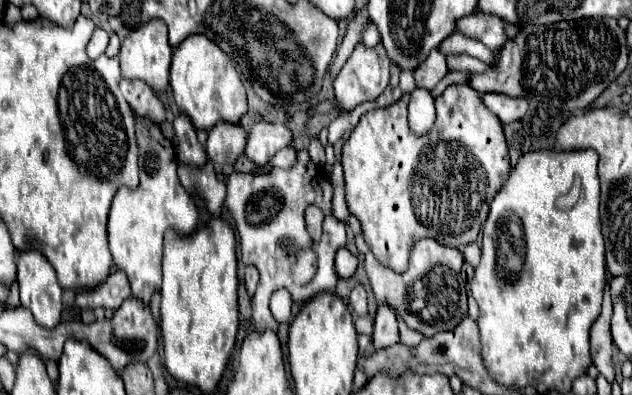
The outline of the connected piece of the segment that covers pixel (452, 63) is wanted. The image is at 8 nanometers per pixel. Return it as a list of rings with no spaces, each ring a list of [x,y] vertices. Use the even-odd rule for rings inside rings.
[[[447,54],[447,66],[449,66],[449,70],[471,70],[477,74],[487,68],[481,60],[473,58],[469,54]]]

